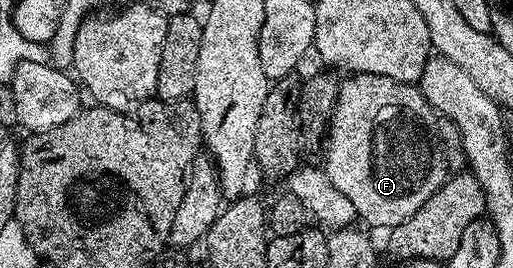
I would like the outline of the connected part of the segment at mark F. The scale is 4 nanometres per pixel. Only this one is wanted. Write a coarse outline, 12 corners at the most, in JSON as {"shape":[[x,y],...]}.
{"shape":[[354,73],[326,174],[390,230],[449,179],[413,84]]}

